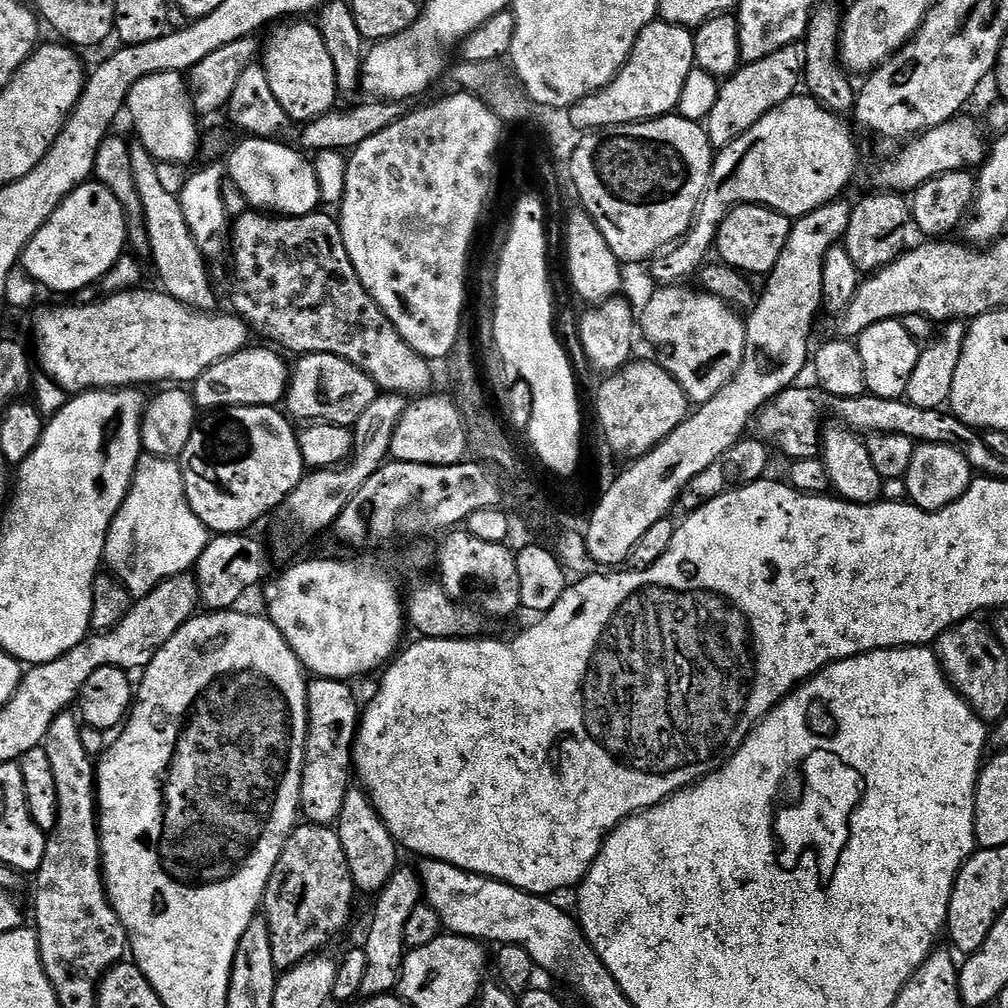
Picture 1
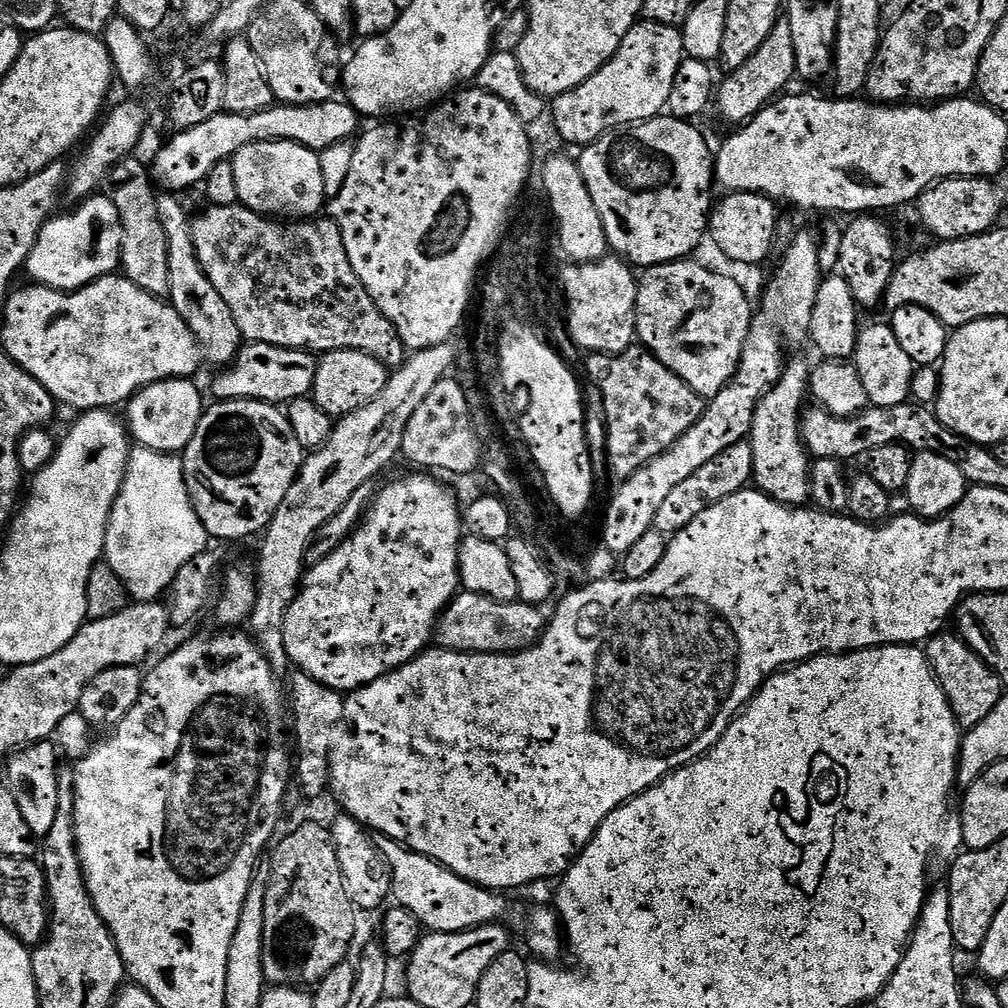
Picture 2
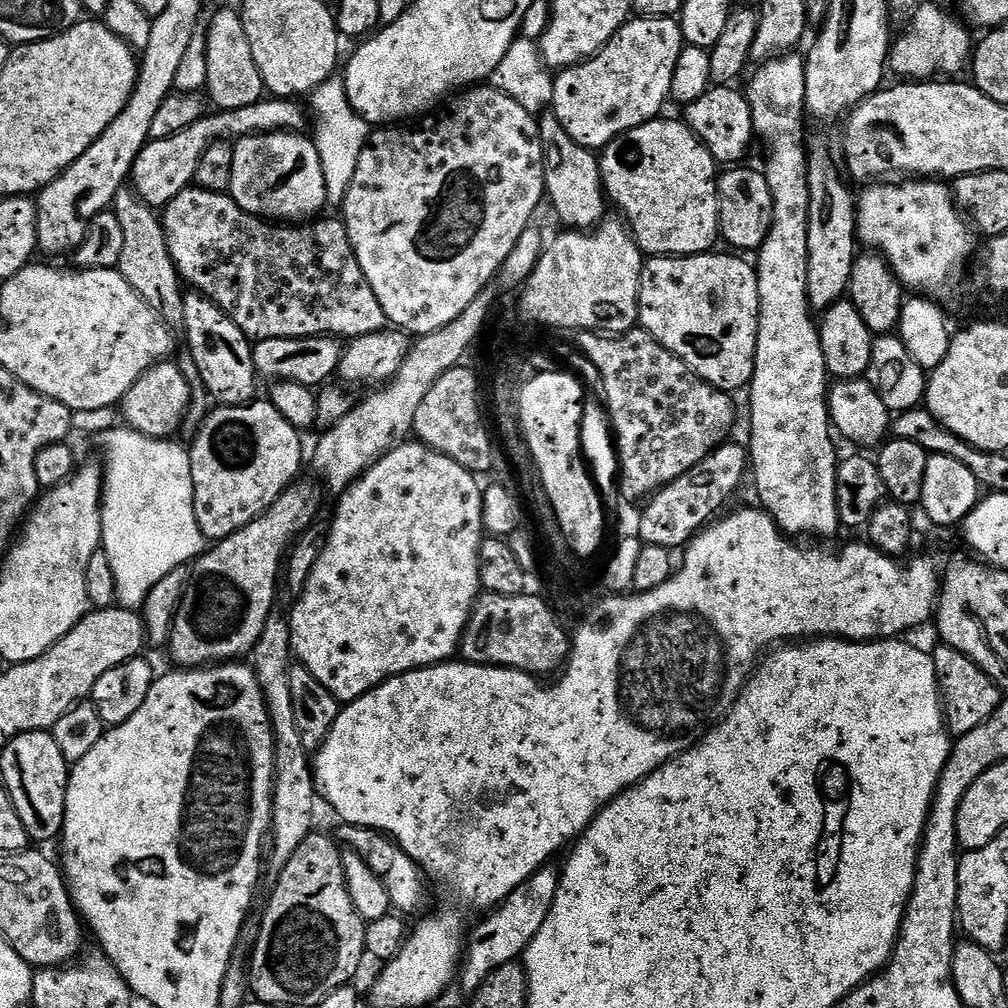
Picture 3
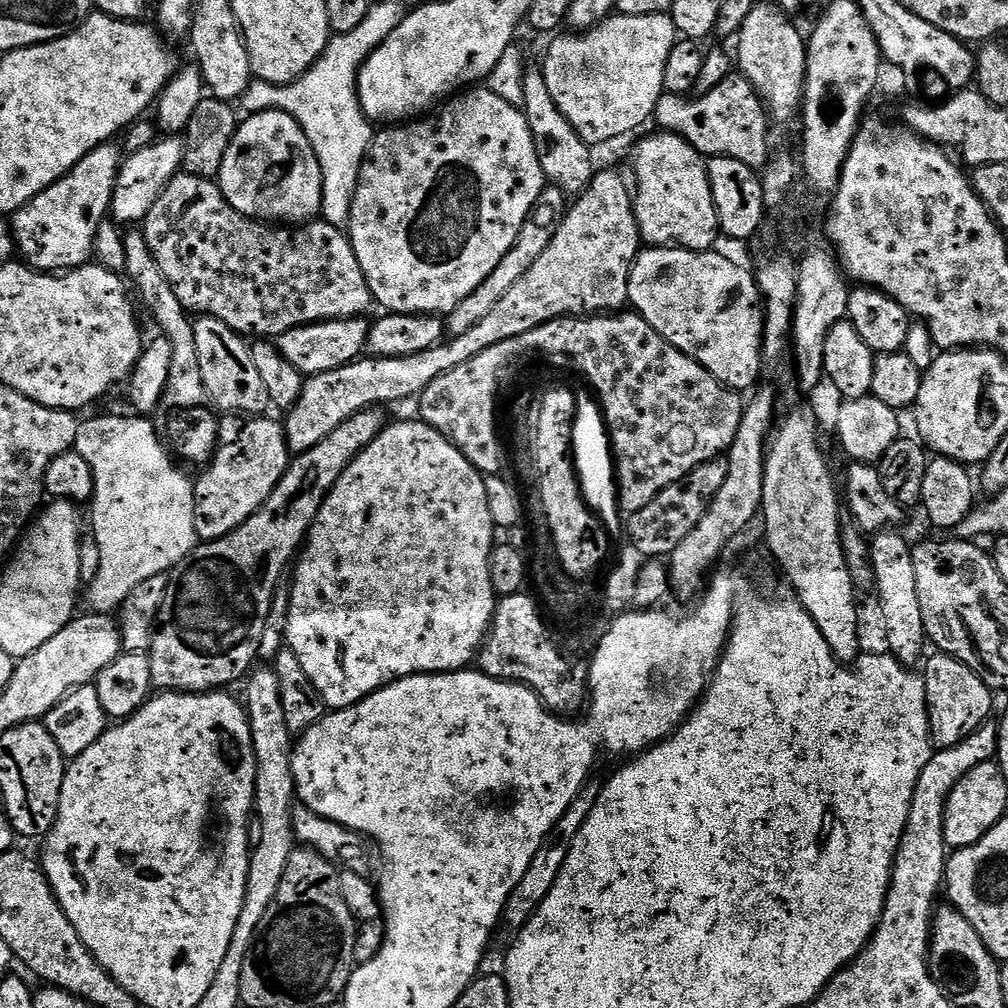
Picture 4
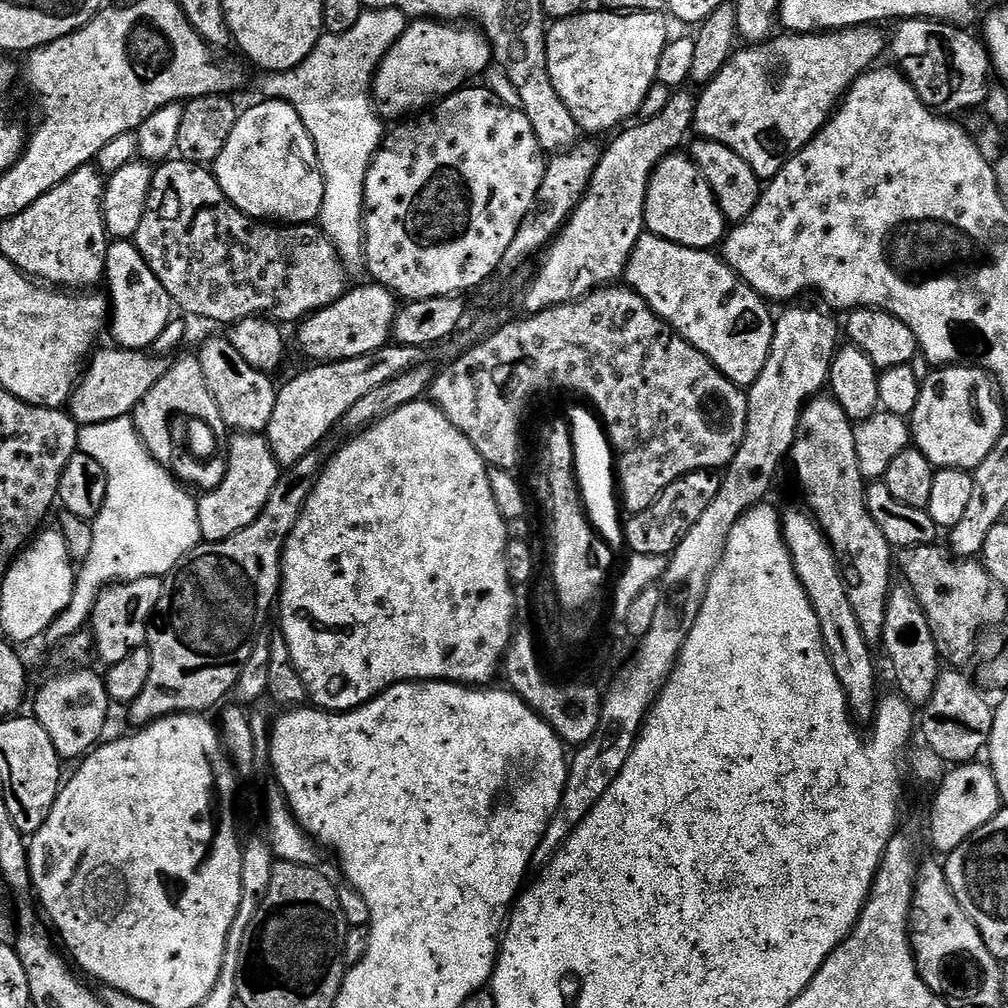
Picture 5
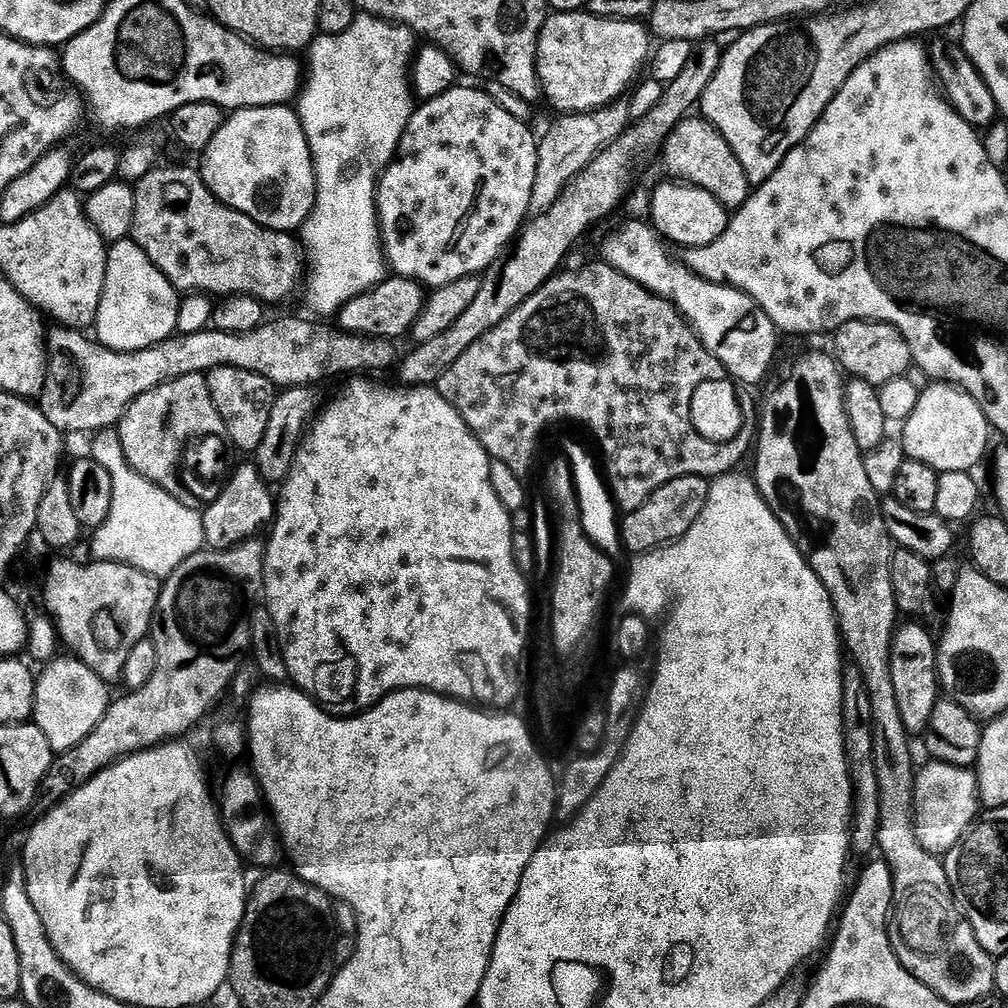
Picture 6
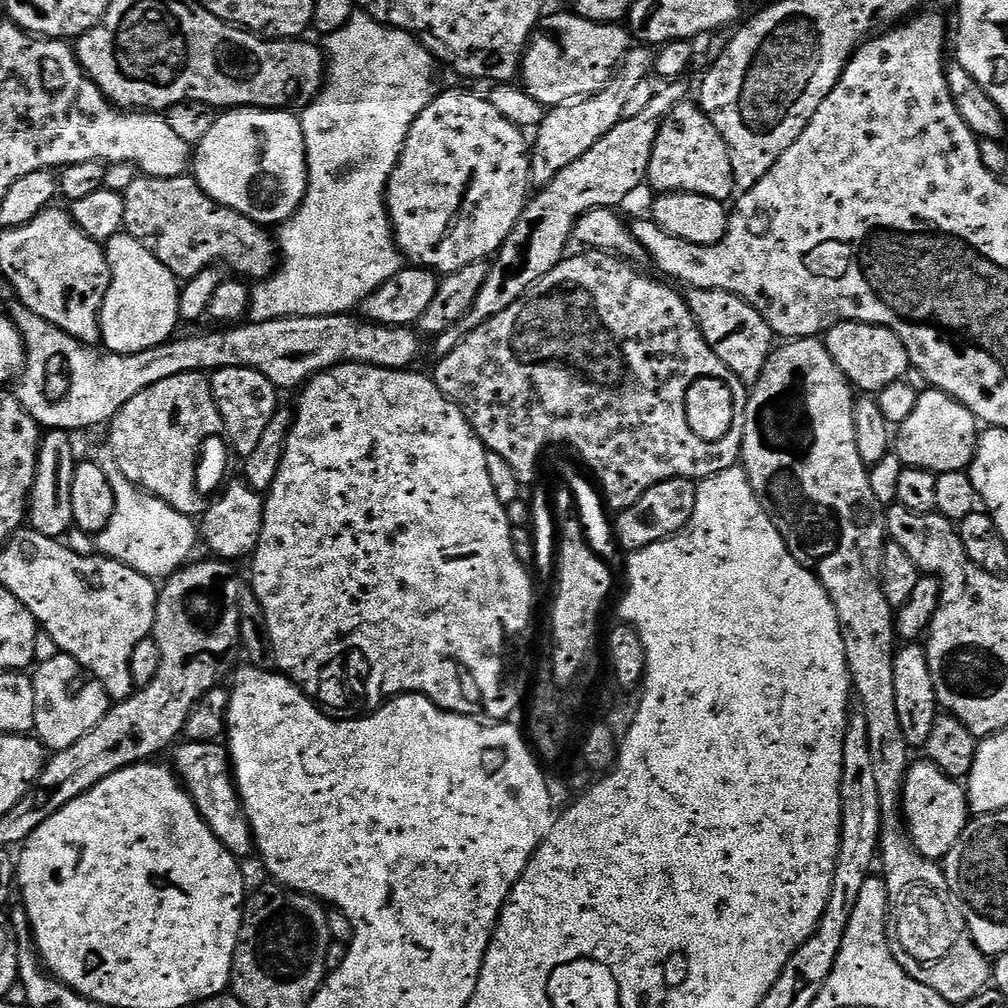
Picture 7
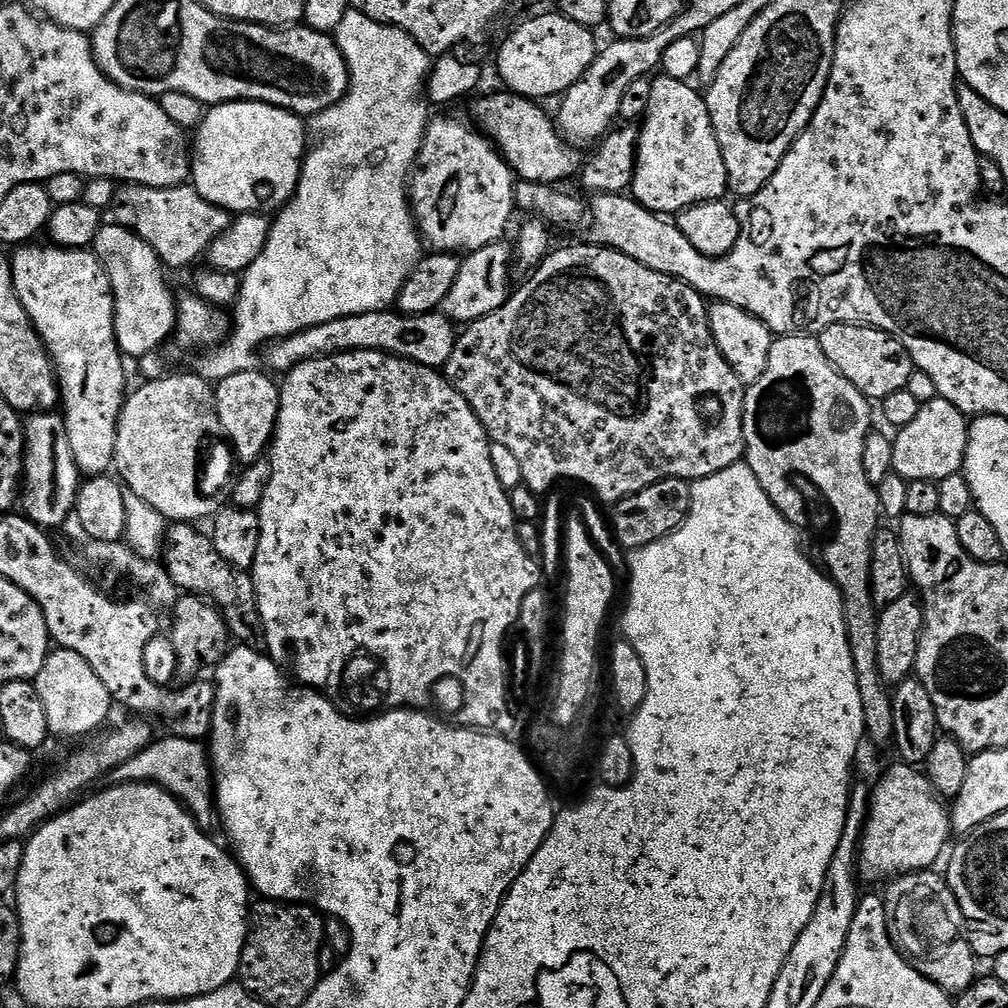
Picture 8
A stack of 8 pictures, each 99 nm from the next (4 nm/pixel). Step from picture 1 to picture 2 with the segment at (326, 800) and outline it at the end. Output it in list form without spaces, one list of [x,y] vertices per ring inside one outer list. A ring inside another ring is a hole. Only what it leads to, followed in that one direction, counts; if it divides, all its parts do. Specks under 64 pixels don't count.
[[[297,671],[290,684],[290,728],[294,733],[294,772],[300,788],[316,800],[329,791],[332,783],[332,752],[344,726],[345,697],[313,676]]]

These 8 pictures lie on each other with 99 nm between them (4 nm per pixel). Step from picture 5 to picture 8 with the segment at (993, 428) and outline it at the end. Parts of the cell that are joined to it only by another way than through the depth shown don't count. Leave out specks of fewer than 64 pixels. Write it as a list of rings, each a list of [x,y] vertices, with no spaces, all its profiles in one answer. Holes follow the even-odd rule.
[[[939,398],[921,403],[917,417],[910,426],[895,433],[893,473],[909,480],[935,480],[937,482],[957,475],[964,467],[968,445],[969,417],[949,400]]]

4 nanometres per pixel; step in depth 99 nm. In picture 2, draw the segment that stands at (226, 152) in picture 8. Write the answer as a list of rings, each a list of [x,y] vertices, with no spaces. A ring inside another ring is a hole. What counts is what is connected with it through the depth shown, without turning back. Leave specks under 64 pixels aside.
[[[285,140],[254,142],[250,146],[242,146],[242,150],[238,150],[238,154],[232,157],[231,162],[238,185],[238,201],[245,208],[269,218],[316,218],[321,215],[326,204],[322,186],[322,166],[319,155],[311,152],[306,146],[298,146]]]

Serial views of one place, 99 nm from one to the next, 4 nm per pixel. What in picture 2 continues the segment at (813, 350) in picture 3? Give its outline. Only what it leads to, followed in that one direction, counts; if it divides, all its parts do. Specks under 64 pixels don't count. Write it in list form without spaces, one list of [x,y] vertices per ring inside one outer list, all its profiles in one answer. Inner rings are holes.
[[[804,360],[787,361],[779,382],[758,402],[750,443],[754,454],[752,478],[755,487],[780,504],[804,506],[809,503],[814,479],[814,464],[802,435],[804,399],[810,396],[813,369]]]

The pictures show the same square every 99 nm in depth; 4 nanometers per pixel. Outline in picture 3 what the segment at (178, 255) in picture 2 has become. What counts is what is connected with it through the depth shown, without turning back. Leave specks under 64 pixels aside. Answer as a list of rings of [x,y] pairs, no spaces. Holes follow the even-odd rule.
[[[199,294],[185,295],[182,331],[188,339],[187,355],[194,358],[204,391],[209,397],[213,396],[216,402],[224,406],[251,404],[257,399],[258,377],[252,357],[253,345],[242,329],[213,300]]]

